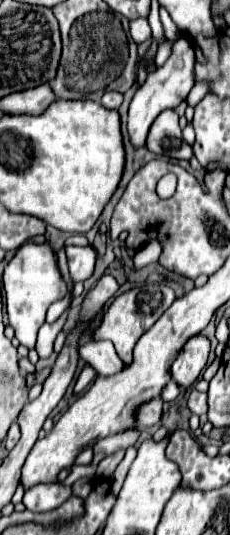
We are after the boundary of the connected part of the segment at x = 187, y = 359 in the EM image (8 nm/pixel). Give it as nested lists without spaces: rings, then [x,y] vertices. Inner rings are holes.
[[[195,335],[191,337],[183,349],[179,351],[177,359],[171,365],[171,373],[173,373],[173,381],[181,387],[187,389],[191,387],[197,377],[201,375],[201,371],[207,365],[207,357],[209,357],[209,339],[203,335]]]

